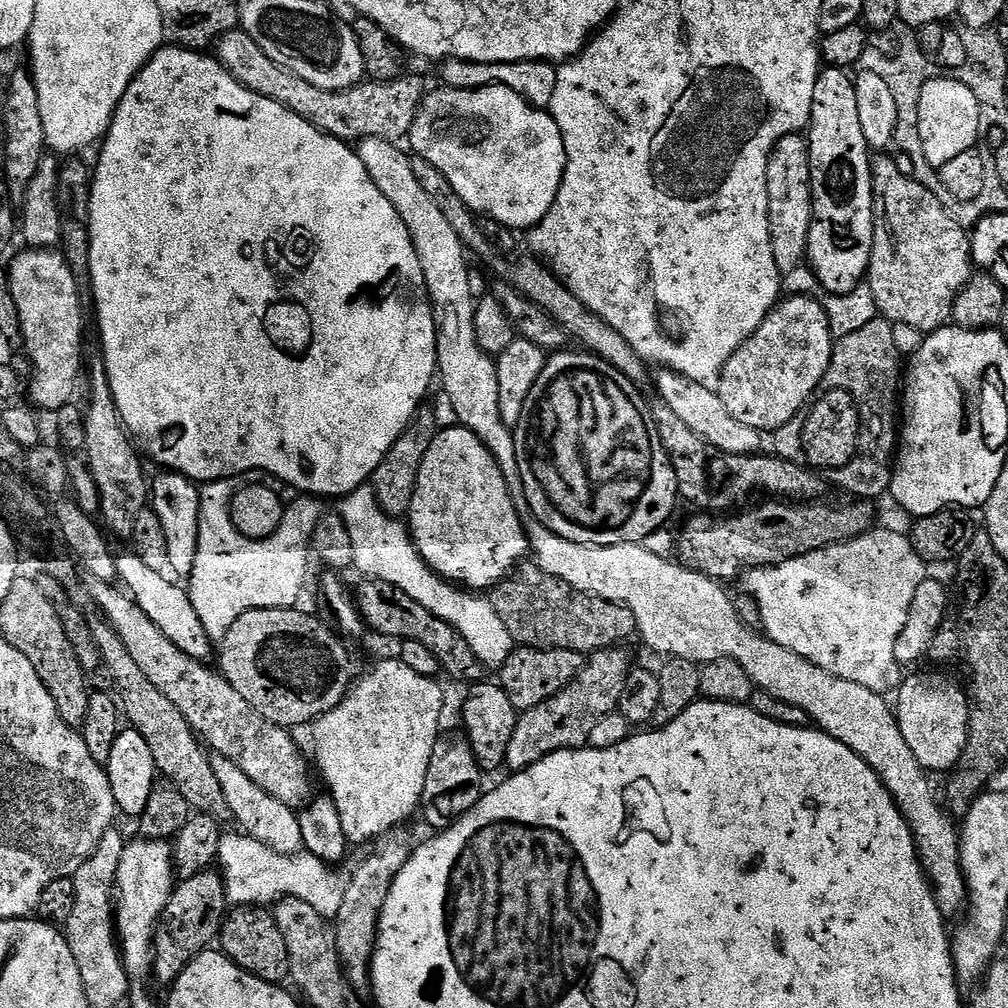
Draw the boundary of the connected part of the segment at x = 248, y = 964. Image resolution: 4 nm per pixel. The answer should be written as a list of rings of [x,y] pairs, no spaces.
[[[233,907],[225,915],[223,924],[220,925],[218,944],[224,955],[229,956],[242,970],[246,970],[266,982],[280,986],[289,979],[290,954],[286,951],[286,942],[282,938],[282,930],[278,930],[278,922],[276,921],[275,915],[267,907]]]

